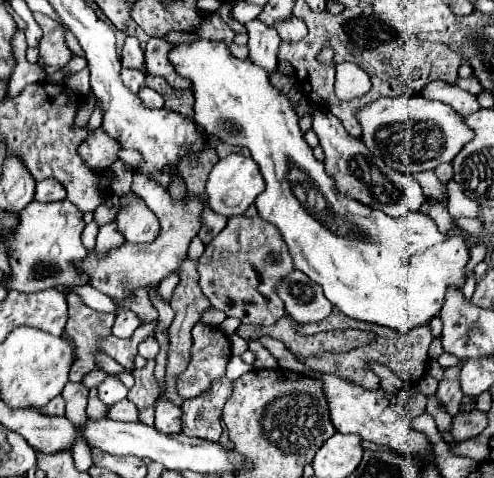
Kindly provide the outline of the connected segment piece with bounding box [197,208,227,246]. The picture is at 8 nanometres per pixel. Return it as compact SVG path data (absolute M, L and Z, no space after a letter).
M205 208L201 212L201 230L197 234L203 242L203 246L207 246L225 228L225 224L227 224L227 218L215 214L211 208Z

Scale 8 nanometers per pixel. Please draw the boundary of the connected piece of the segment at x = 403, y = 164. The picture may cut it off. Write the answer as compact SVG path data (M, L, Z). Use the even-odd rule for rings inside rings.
M421 96L377 98L363 106L355 116L363 128L361 140L369 152L381 158L389 168L405 174L435 170L439 164L451 162L465 142L473 138L473 130L465 126L459 114L453 114L451 106Z

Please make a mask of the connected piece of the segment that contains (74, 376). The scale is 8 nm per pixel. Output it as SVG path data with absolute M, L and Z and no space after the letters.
M67 294L67 306L69 306L69 320L65 326L65 332L75 340L77 352L75 362L71 366L69 380L81 382L81 378L95 370L95 352L99 350L97 338L111 334L111 326L115 322L115 314L101 314L91 308L87 308L81 298L75 294Z

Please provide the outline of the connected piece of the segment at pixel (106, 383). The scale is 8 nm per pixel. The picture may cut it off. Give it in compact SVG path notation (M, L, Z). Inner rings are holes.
M107 376L97 390L99 390L99 400L105 402L107 406L123 400L123 398L127 396L127 392L129 392L129 390L121 384L121 380L119 380L117 376Z

